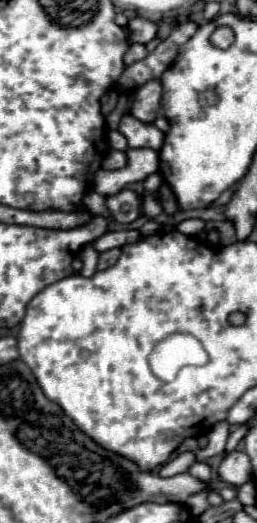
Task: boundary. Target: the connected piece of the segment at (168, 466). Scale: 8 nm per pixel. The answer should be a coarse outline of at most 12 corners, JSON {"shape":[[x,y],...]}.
{"shape":[[181,453],[159,469],[161,477],[185,473],[193,463],[193,453]]}

